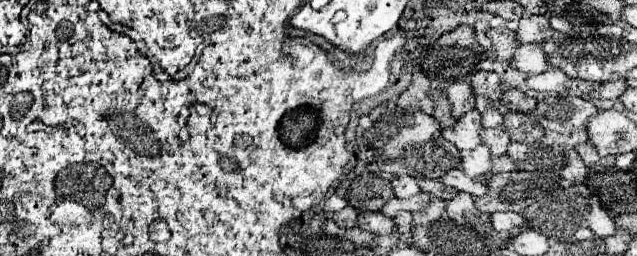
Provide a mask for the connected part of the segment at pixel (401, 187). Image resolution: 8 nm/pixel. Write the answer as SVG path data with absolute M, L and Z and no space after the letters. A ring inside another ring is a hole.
M399 175L393 183L395 187L395 197L401 197L401 199L407 199L407 197L413 197L417 193L421 193L419 185L417 185L417 179L411 177L411 175Z

